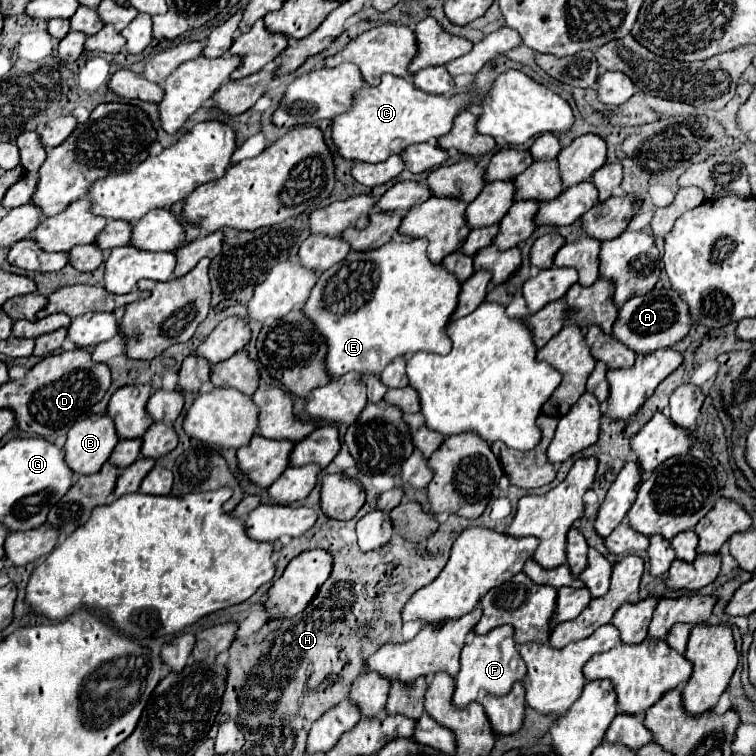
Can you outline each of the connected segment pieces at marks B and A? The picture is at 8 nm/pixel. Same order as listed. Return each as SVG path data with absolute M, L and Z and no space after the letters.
M94 414L76 422L64 444L66 462L74 474L96 474L118 444L118 434L108 414Z
M656 286L644 296L634 296L632 300L624 302L620 308L620 316L612 328L612 334L632 348L636 354L650 354L658 348L674 346L682 340L692 326L692 318L688 316L688 304L680 300L680 294L674 288Z

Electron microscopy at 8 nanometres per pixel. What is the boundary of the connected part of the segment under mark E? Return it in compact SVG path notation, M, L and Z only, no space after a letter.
M414 238L368 252L350 250L340 264L320 274L302 310L326 336L326 368L332 378L350 370L380 374L400 354L450 352L446 326L462 284L442 264L430 262L426 244L426 238Z

